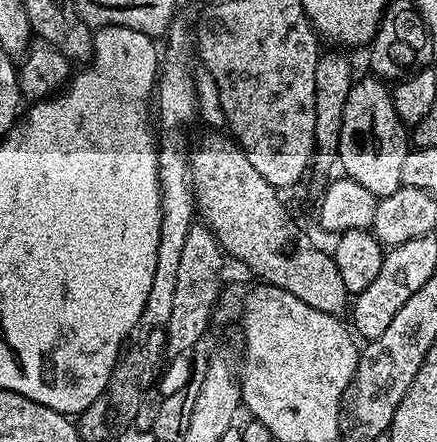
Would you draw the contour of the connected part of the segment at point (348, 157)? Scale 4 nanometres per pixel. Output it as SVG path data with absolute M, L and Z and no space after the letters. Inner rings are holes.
M378 78L370 79L356 79L349 90L341 122L337 164L338 167L343 167L341 172L344 177L360 183L374 196L382 198L403 187L401 166L409 150L409 132L397 118L391 88Z

